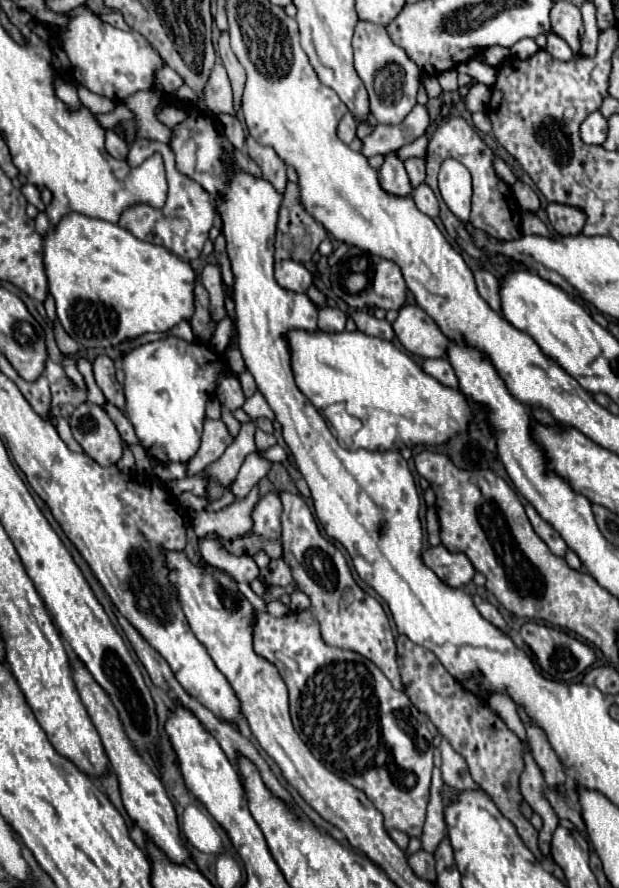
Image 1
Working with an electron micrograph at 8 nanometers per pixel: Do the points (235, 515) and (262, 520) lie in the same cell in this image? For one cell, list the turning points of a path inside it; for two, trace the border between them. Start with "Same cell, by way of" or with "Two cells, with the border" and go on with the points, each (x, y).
Two cells, with the border (205, 538), (205, 535), (209, 533), (216, 533), (225, 539), (234, 539), (235, 537), (250, 533), (253, 526), (253, 507), (260, 499)

